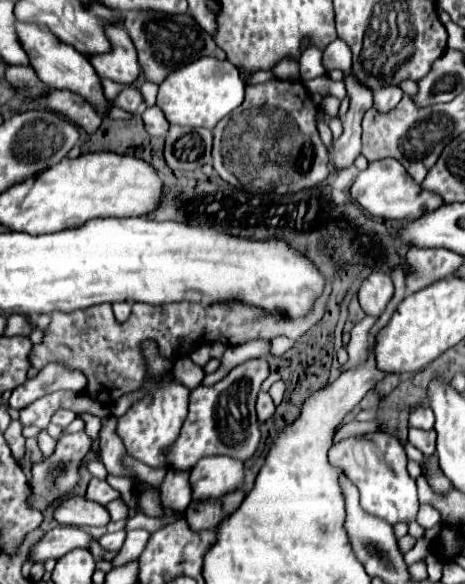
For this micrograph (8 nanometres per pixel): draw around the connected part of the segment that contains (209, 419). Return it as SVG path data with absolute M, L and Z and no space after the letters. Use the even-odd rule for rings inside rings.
M249 359L229 371L219 383L205 387L199 385L189 395L189 413L181 427L177 441L167 447L167 465L177 471L191 471L199 459L211 455L227 455L231 459L247 461L259 447L259 423L255 415L255 399L265 381L265 373L257 369L269 369L265 359Z

